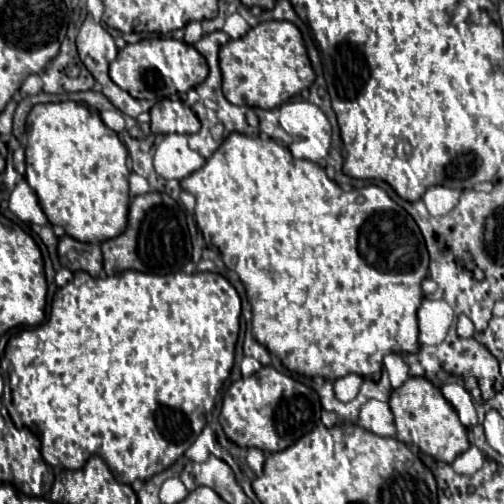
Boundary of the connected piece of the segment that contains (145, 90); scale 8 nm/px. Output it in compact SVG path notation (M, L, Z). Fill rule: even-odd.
M152 38L128 44L118 50L116 60L110 64L110 78L132 98L160 102L174 92L186 92L196 88L208 76L208 64L194 46L174 40L174 38Z

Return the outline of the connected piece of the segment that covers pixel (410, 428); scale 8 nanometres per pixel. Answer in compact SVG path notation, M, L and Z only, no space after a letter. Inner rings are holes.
M410 376L400 388L390 394L390 410L394 414L394 424L398 430L398 440L418 446L422 452L430 454L440 462L452 464L458 454L468 450L470 438L468 428L458 420L452 404L442 396L442 392L426 378Z

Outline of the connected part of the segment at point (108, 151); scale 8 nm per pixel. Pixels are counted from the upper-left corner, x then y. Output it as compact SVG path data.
M78 102L38 104L28 114L26 122L25 180L36 192L38 202L52 226L62 226L64 232L80 242L104 242L122 232L128 220L128 152L118 134L106 128L100 114Z

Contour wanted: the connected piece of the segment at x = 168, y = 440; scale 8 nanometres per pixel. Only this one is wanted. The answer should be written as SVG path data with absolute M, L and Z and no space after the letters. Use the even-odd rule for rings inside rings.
M126 270L118 276L108 278L92 278L86 272L76 272L74 278L56 292L48 322L36 328L22 330L20 334L8 340L4 356L10 360L10 371L2 402L17 428L28 428L30 432L34 432L34 436L40 438L42 458L50 466L80 470L86 464L86 460L96 454L102 456L106 464L110 464L110 470L122 484L132 484L134 480L148 480L154 474L172 466L206 426L206 414L214 408L214 398L233 368L238 330L240 330L240 296L234 290L234 286L216 272L184 274L183 271L178 271L158 276Z

